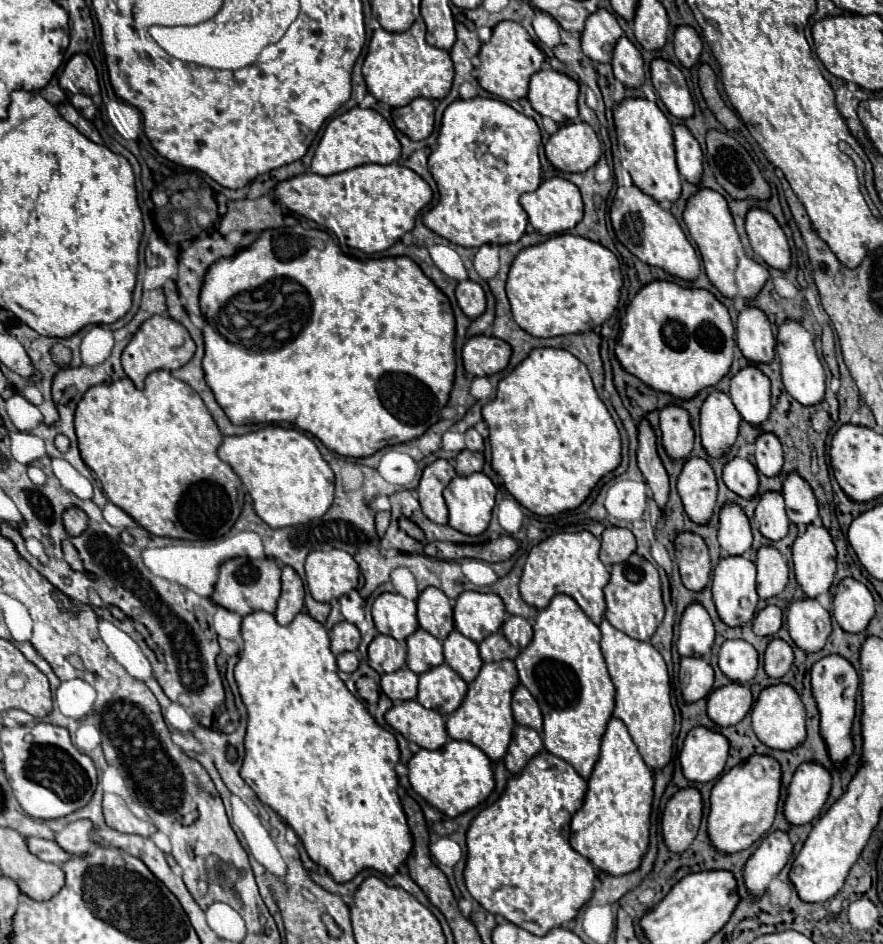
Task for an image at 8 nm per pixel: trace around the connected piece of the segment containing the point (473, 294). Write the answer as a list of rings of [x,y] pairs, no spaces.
[[[472,280],[458,282],[456,298],[462,312],[472,320],[478,318],[486,310],[486,294],[478,282],[472,282]]]

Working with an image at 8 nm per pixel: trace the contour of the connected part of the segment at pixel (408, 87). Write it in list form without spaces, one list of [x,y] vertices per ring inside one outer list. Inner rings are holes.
[[[418,18],[412,24],[412,28],[406,32],[394,34],[382,28],[374,32],[362,66],[362,74],[368,84],[368,92],[372,92],[376,100],[392,108],[398,108],[398,106],[406,106],[408,102],[420,96],[428,100],[434,98],[440,100],[450,92],[454,78],[454,64],[450,52],[430,46],[424,40],[424,34],[426,34],[426,24],[422,18]]]

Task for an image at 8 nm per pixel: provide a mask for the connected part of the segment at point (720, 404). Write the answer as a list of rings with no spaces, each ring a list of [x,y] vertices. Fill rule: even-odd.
[[[714,390],[700,408],[702,446],[710,456],[720,456],[734,444],[740,426],[740,412],[726,392]]]

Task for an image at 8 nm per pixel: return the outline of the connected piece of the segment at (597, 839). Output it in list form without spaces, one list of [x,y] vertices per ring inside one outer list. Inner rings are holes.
[[[610,718],[602,736],[600,758],[588,778],[584,806],[572,818],[570,846],[588,858],[598,870],[624,876],[640,868],[642,856],[650,846],[650,812],[654,798],[654,776],[644,764],[624,722]]]

